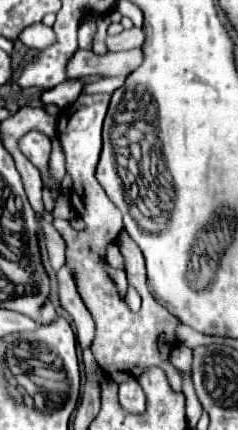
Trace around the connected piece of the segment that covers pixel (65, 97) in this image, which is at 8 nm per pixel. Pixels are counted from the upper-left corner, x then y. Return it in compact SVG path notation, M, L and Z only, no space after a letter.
M66 79L64 83L56 85L54 89L48 89L42 93L42 101L44 103L54 103L60 109L72 105L72 101L76 101L76 97L82 93L84 81L82 79Z

